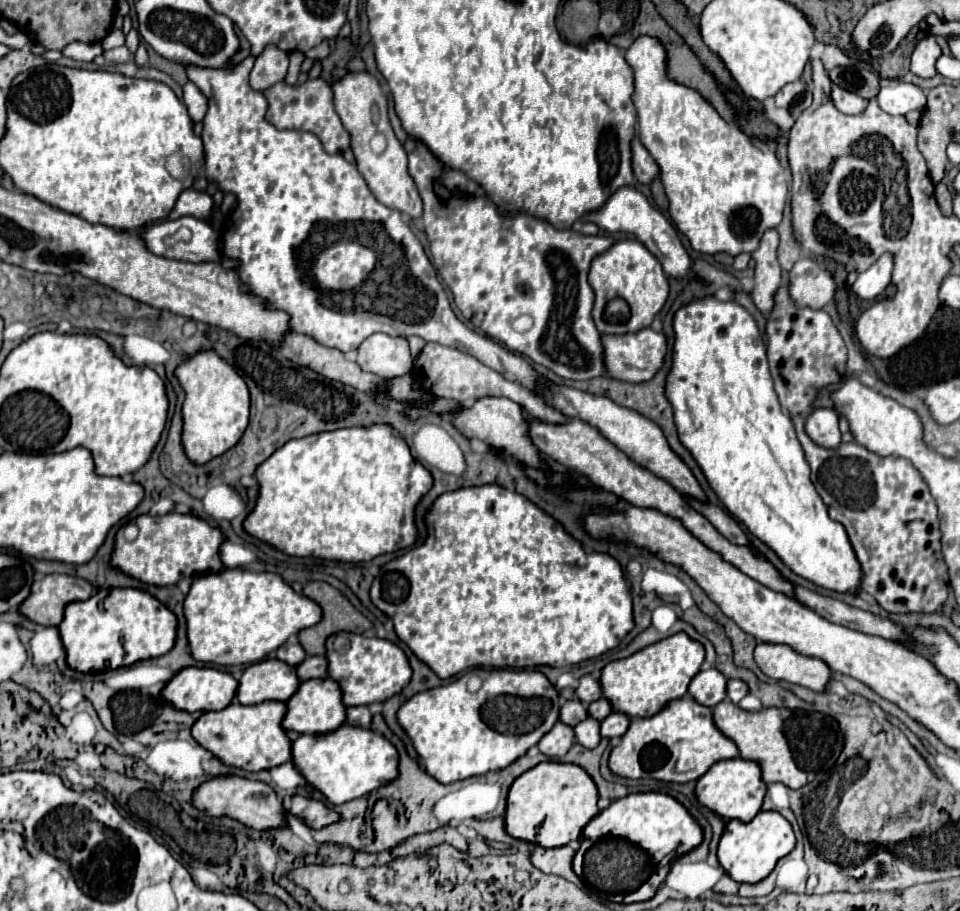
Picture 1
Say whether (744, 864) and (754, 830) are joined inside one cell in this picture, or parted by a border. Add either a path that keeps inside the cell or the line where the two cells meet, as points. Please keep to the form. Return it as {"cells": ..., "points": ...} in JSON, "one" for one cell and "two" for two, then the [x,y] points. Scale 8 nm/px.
{"cells":"one","points":[[746,865]]}

